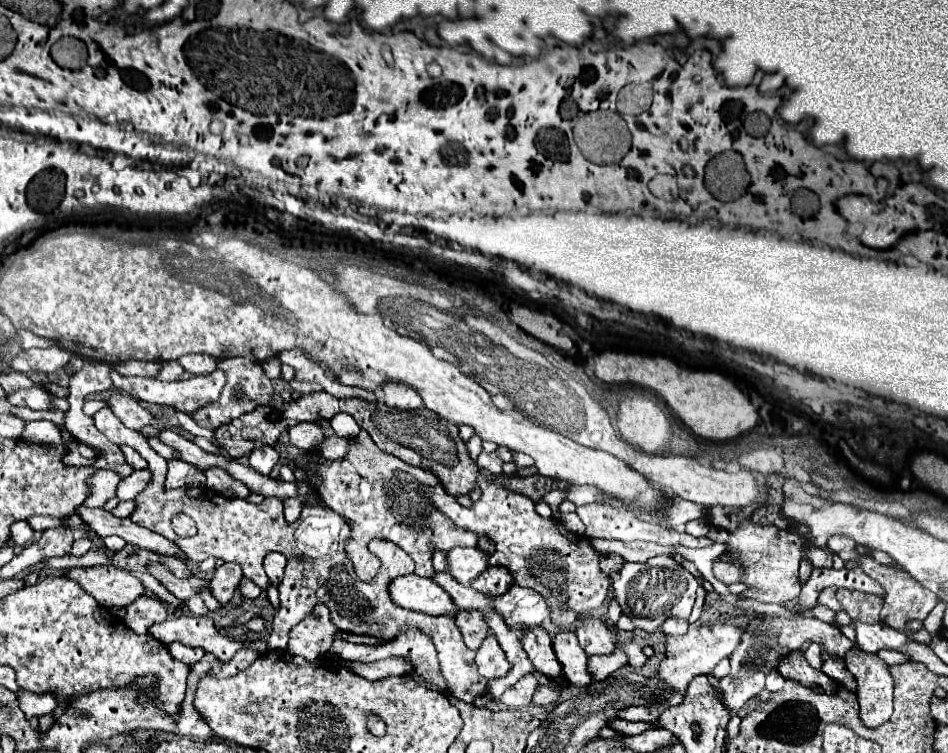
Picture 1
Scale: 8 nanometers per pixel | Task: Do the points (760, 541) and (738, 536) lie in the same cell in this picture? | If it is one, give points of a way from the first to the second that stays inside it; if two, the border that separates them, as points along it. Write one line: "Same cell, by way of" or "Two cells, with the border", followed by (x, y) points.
Same cell, by way of (749, 541)

